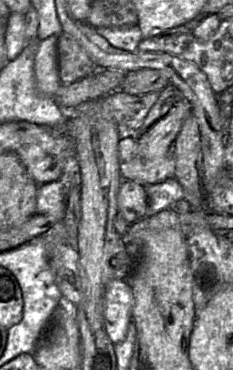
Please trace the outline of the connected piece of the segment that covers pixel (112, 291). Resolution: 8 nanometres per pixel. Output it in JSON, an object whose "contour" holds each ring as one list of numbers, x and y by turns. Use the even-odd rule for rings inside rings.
{"contour":[[113,280,104,292,104,327,113,344,122,342,132,322,133,291,127,280]]}

